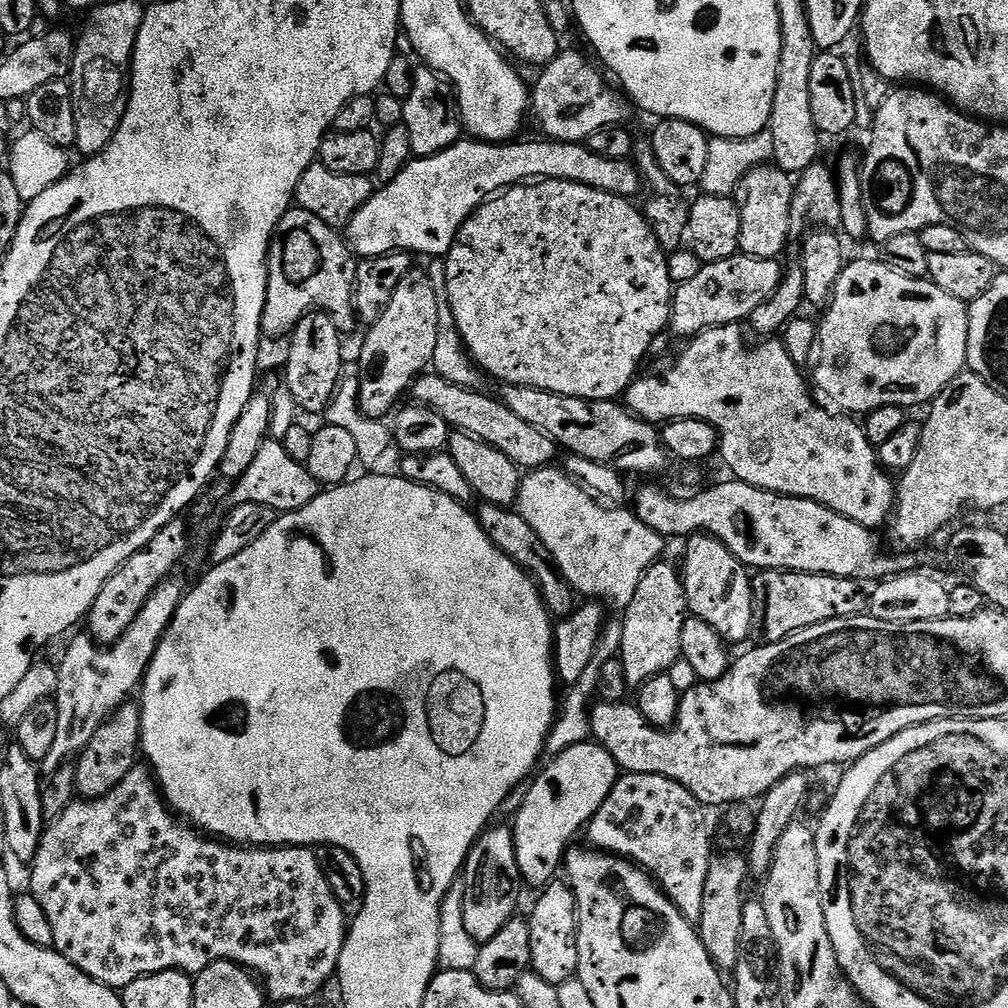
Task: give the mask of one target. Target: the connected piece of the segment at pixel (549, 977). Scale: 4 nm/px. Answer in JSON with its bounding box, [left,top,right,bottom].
[527,878,578,986]

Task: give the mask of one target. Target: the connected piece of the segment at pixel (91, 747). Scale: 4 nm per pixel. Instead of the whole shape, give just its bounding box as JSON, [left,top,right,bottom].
[75,702,140,800]

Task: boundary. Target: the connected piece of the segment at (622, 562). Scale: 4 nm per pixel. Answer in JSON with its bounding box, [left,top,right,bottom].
[514,466,665,610]

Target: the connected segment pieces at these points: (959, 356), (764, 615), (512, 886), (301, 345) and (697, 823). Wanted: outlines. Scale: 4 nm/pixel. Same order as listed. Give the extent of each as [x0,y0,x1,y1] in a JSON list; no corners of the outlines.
[[816,260,968,414],[752,570,866,644],[462,827,522,944],[283,312,346,413],[586,774,714,922]]

